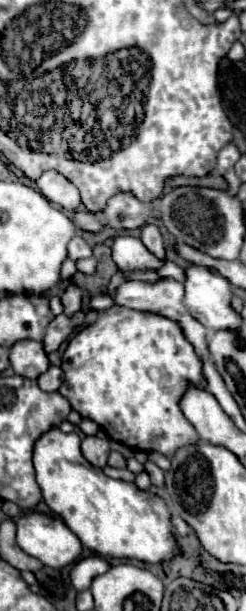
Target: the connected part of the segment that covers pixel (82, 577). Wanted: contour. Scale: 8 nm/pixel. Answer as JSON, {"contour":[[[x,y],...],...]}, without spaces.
{"contour":[[[100,555],[84,557],[73,565],[70,573],[71,583],[73,587],[76,587],[76,591],[84,591],[84,589],[88,589],[92,577],[106,573],[108,569],[110,569],[110,563],[106,559],[102,559]]]}

